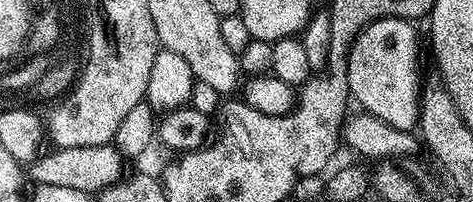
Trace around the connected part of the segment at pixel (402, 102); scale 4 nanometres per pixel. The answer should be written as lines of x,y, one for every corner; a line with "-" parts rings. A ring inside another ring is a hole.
401,17
378,19
370,23
356,36
352,50
348,56
348,92
351,100
360,104
359,108
371,117
382,119
382,123
390,123
390,127
415,130
420,123
420,37
416,34
417,26

